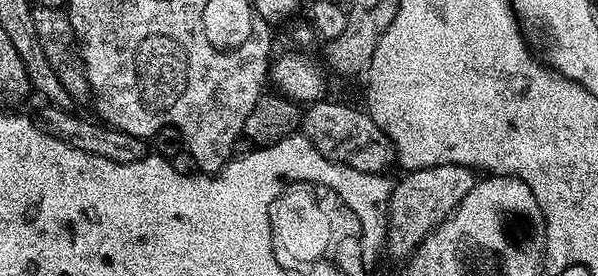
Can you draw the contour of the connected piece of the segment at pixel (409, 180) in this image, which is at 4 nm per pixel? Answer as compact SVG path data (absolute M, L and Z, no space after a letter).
M438 165L428 169L412 169L402 175L404 177L399 182L394 182L391 199L385 210L385 249L398 259L410 257L417 246L457 208L461 199L469 195L477 180L476 170L470 169L468 165Z

